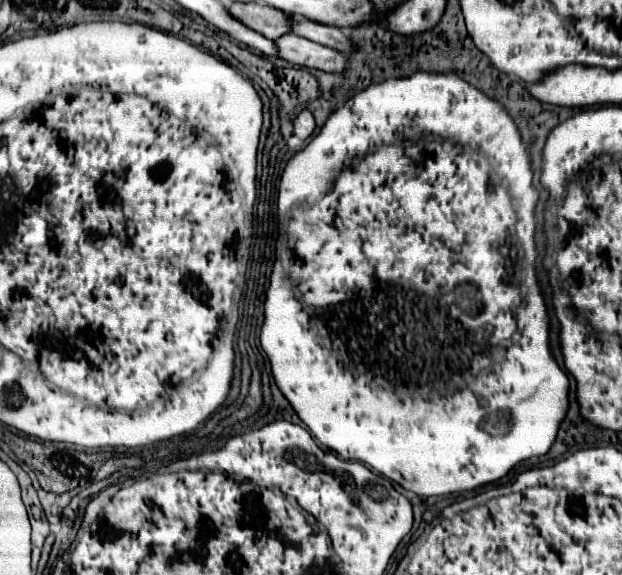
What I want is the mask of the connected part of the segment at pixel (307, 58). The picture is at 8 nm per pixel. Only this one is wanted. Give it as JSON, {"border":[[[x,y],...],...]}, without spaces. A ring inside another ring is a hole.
{"border":[[[293,33],[283,35],[281,39],[275,39],[275,47],[277,47],[277,57],[285,59],[289,63],[295,65],[305,65],[309,69],[321,69],[321,71],[343,71],[345,69],[345,55],[317,45],[309,39],[297,37]]]}

